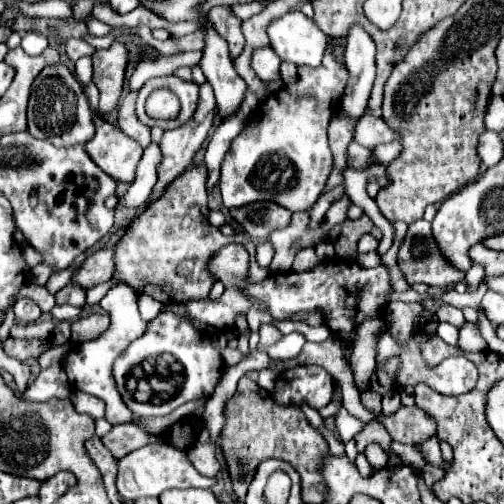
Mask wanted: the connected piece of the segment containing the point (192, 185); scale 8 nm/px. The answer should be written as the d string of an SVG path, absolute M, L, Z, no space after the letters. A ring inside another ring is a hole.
M188 168L178 176L162 194L160 200L148 206L132 224L116 246L116 278L128 282L138 292L150 294L162 304L188 302L206 298L216 282L214 274L208 274L210 258L226 244L242 244L250 254L250 282L260 282L268 276L266 268L260 268L254 258L254 242L248 234L224 236L208 222L208 194L206 194L206 168Z

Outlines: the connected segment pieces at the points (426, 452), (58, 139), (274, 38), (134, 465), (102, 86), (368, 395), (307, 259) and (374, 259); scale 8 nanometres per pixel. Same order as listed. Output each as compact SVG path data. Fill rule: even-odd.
M436 436L430 438L430 440L426 440L426 442L422 442L422 444L420 444L420 452L422 452L422 456L424 456L424 460L426 460L428 464L432 464L432 466L436 466L436 468L442 468L442 470L450 468L450 464L444 462L444 458L442 458L440 444L438 444L438 438L436 438Z
M64 64L46 66L34 80L28 102L28 132L34 138L50 140L54 146L78 146L92 140L92 110L76 76Z
M292 10L268 26L270 46L280 60L296 66L320 66L328 48L328 36L306 18L300 10Z
M148 444L142 446L118 462L118 492L124 500L136 502L144 496L160 496L164 490L172 488L212 488L216 478L202 476L192 462L188 460L184 450L176 450L168 444Z
M114 42L106 50L96 50L92 62L94 62L92 80L100 90L100 112L110 112L112 108L116 108L122 94L128 52L124 44Z
M366 390L366 392L362 394L362 404L364 404L366 408L378 412L378 410L380 410L380 394L376 394L374 390Z
M302 248L294 258L292 270L294 272L306 272L306 270L312 270L316 264L320 264L320 260L314 254L314 248Z
M368 252L368 254L360 254L358 256L358 264L364 268L374 268L382 264L382 256L378 252Z

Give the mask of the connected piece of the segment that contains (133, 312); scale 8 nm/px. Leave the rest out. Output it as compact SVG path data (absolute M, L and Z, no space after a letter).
M118 284L116 288L112 288L102 300L100 300L100 306L110 314L112 318L112 324L110 328L96 340L90 340L90 342L82 342L78 344L62 362L62 368L68 376L68 382L72 388L76 390L82 390L86 394L92 394L92 396L98 396L106 402L106 420L110 424L126 424L126 422L132 422L134 420L134 414L128 410L128 406L124 406L122 398L120 398L120 392L116 390L116 382L112 378L112 362L136 340L140 338L140 334L144 334L148 322L142 320L140 312L138 312L138 294L128 286L128 284Z

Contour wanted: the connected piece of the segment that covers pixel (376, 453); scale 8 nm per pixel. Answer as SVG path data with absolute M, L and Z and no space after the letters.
M376 443L367 446L364 454L366 454L368 462L370 462L374 468L384 468L386 462L388 462L388 454Z

